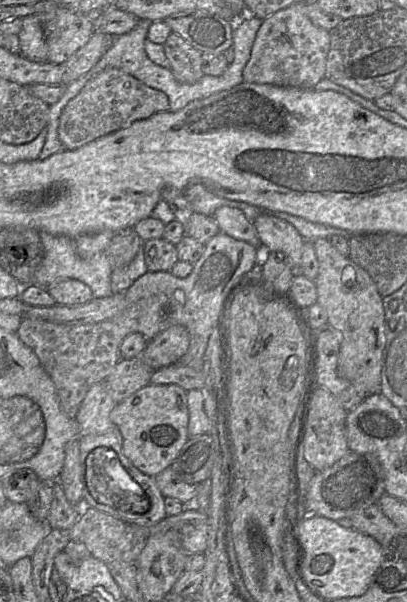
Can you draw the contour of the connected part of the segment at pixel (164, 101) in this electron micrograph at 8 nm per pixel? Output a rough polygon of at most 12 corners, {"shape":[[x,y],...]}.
{"shape":[[118,68],[90,80],[57,129],[73,150],[168,110]]}

